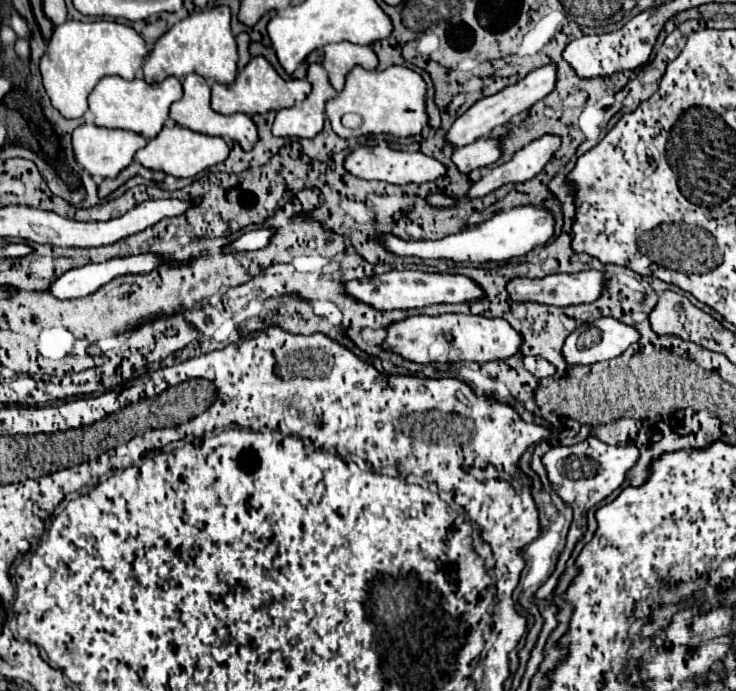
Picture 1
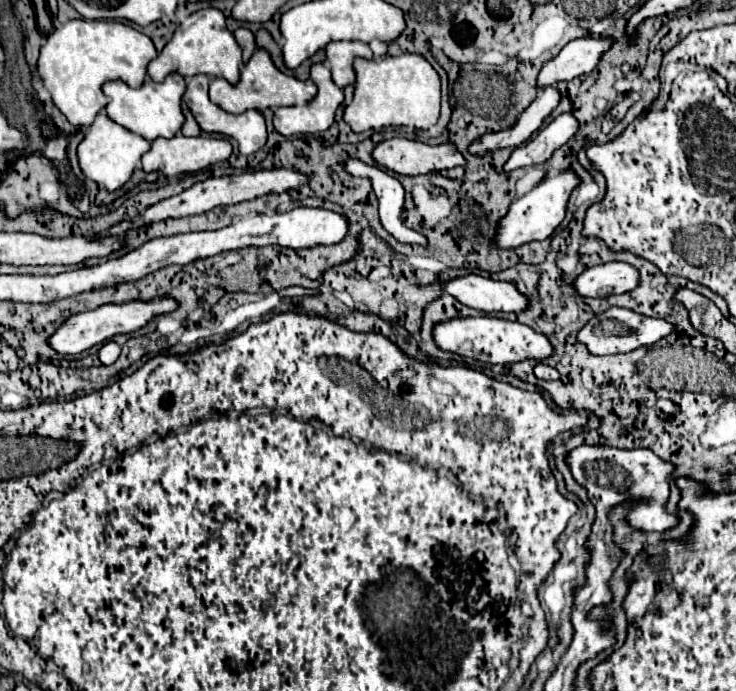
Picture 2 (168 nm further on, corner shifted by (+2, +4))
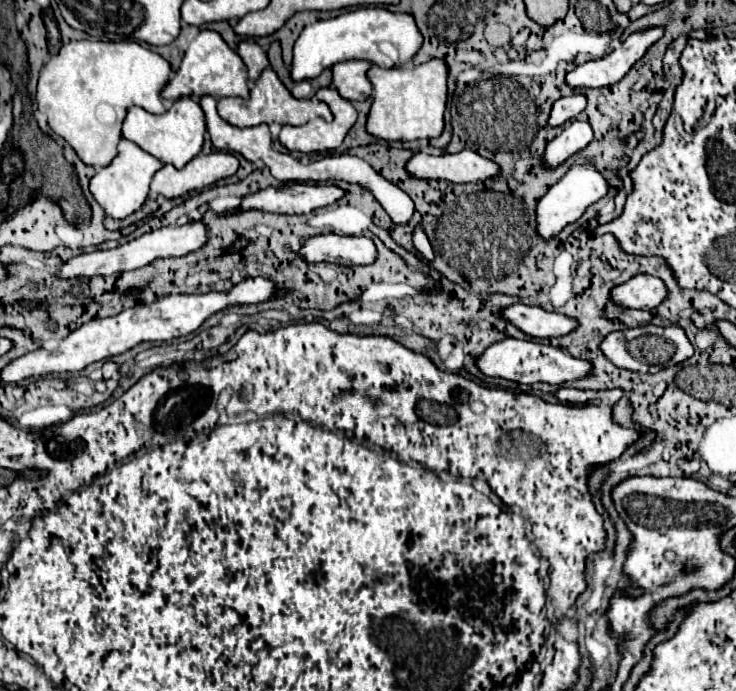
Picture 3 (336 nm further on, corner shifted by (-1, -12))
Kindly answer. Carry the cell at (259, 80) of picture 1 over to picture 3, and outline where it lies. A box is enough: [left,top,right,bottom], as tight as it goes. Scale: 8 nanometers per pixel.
[217,68,333,128]

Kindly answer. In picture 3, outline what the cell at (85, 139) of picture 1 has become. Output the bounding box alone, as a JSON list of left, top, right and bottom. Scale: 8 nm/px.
[89,140,163,218]

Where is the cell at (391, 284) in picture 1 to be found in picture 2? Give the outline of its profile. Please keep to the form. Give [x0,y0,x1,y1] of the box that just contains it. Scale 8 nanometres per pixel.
[442,274,526,312]

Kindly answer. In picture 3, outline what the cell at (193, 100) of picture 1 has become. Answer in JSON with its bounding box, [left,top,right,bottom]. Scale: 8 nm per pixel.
[201,96,271,162]

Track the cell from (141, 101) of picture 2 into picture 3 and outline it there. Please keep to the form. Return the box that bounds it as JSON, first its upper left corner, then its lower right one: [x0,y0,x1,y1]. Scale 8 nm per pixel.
[123,98,207,168]

